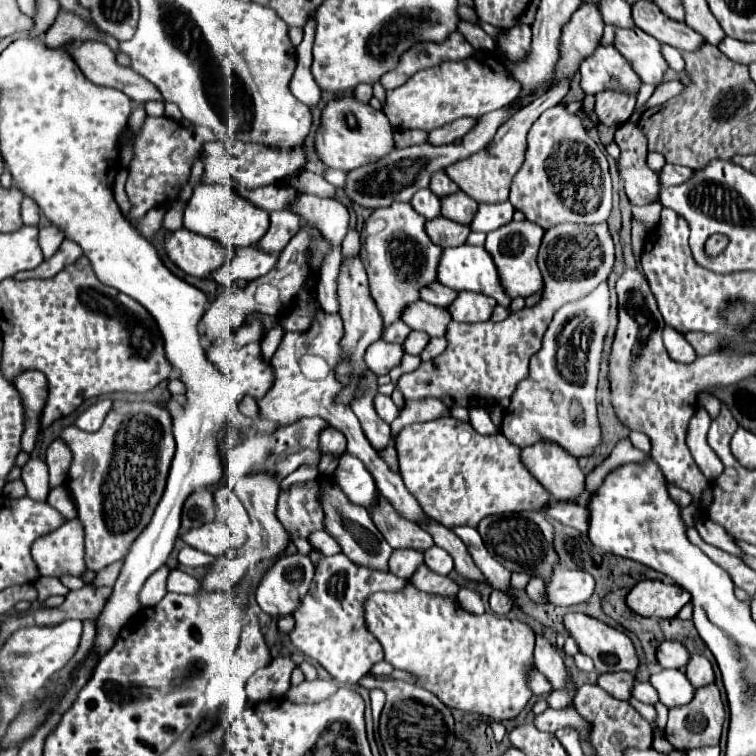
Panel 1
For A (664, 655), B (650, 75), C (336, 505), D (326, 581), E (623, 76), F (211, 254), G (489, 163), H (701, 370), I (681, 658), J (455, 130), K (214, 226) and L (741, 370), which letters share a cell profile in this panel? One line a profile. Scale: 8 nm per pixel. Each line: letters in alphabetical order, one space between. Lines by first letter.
A I
B
C
D
E
F
G
H L
J
K

